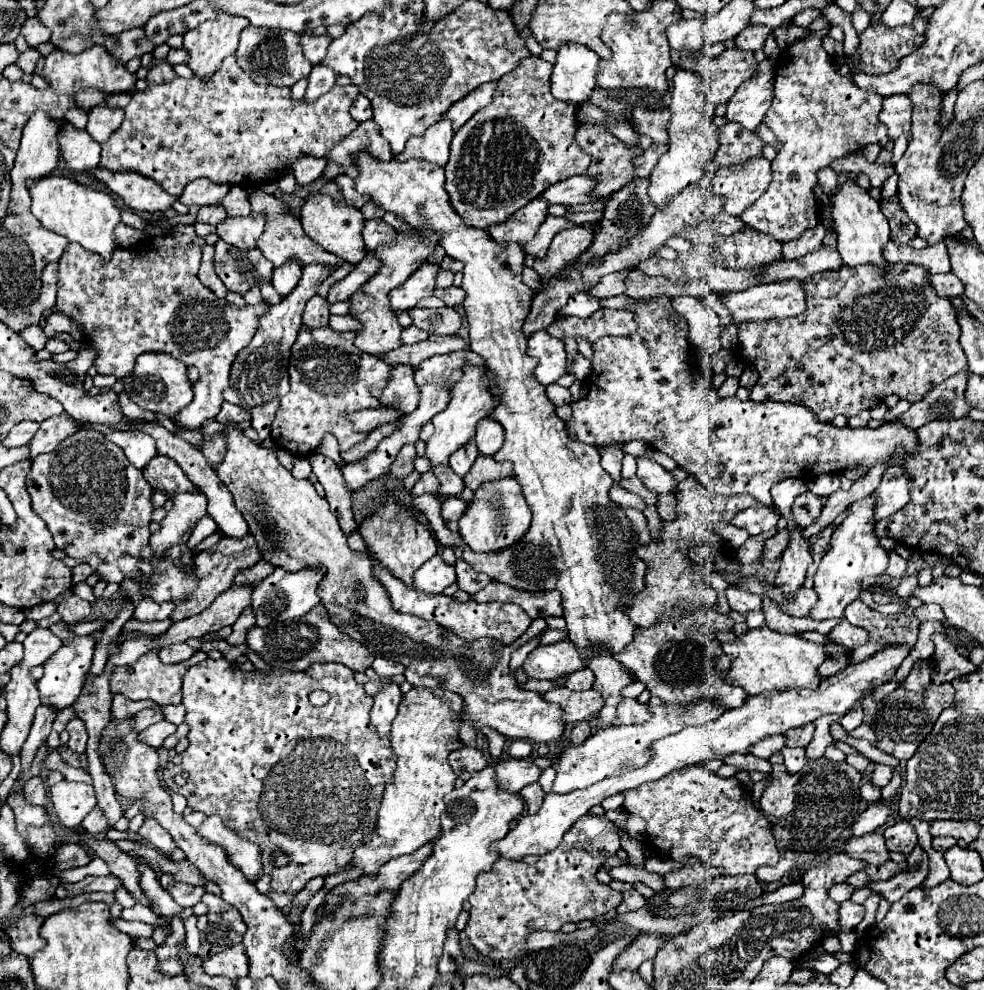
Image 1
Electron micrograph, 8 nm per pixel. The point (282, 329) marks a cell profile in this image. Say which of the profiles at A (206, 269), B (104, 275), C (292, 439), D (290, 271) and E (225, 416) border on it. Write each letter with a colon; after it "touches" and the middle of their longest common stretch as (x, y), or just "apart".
A: apart
B: touches (240, 351)
C: touches (288, 380)
D: touches (296, 284)
E: touches (240, 407)

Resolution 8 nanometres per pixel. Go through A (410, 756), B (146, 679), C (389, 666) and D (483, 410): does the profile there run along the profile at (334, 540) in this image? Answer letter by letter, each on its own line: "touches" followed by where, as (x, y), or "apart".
A: touches (446, 689)
B: apart
C: touches (393, 659)
D: apart

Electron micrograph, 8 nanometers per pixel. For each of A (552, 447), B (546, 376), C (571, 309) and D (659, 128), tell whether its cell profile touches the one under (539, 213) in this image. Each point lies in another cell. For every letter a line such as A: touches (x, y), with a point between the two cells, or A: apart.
A: touches (503, 240)
B: apart
C: apart
D: apart

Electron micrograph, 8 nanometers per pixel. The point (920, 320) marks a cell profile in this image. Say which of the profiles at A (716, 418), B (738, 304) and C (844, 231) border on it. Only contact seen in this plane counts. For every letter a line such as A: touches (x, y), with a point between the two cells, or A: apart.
A: touches (794, 403)
B: touches (781, 317)
C: touches (864, 264)

